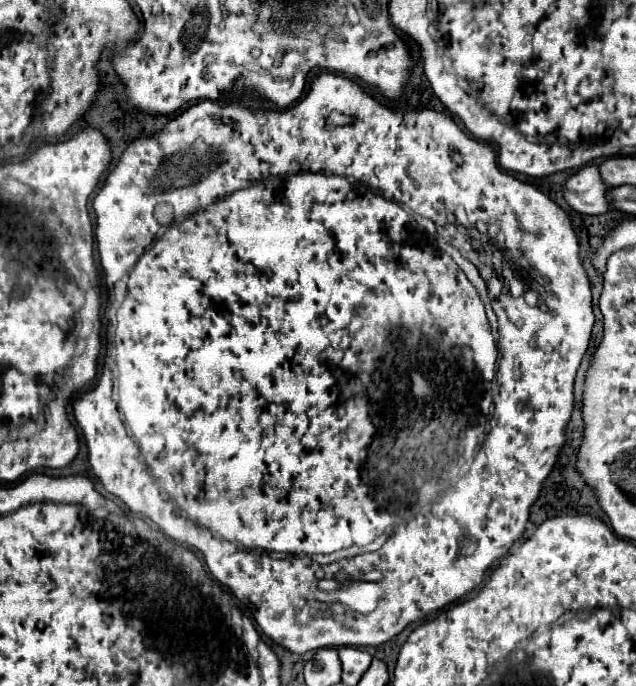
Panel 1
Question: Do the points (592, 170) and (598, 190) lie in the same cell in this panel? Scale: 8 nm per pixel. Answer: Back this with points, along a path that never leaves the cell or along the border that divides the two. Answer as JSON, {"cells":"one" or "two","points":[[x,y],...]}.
{"cells":"one","points":[[596,180]]}

